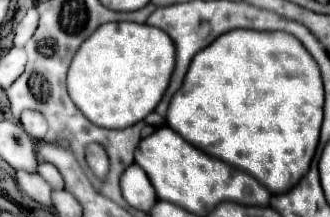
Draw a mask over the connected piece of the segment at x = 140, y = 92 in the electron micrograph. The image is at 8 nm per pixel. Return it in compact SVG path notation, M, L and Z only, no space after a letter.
M107 23L77 49L67 73L67 91L93 125L125 129L145 119L157 107L173 67L175 47L167 33L139 23Z

